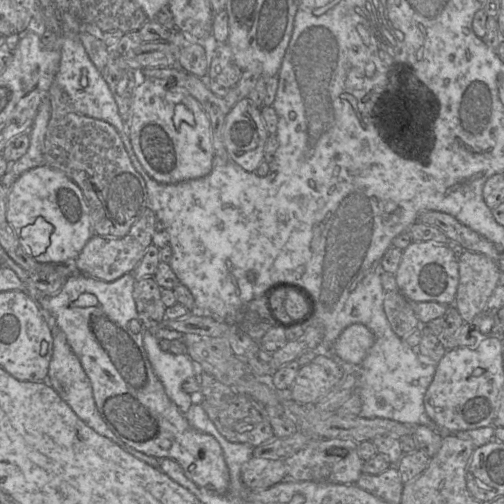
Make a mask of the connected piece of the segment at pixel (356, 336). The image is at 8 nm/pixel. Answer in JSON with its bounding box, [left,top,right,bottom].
[331,324,375,366]

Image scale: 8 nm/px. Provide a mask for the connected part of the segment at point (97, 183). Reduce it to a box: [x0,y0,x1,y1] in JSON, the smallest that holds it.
[43,81,148,238]

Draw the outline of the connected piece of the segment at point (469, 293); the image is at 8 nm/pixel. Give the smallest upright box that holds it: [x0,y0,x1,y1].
[454,250,500,322]

